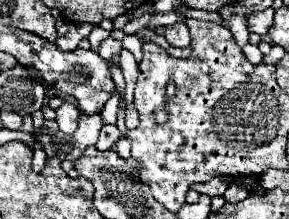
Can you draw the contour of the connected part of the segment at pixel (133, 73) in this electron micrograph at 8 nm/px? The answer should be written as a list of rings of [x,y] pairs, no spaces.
[[[123,49],[120,53],[119,64],[126,83],[125,101],[131,103],[134,99],[134,90],[138,77],[138,65],[134,56],[126,49]]]

